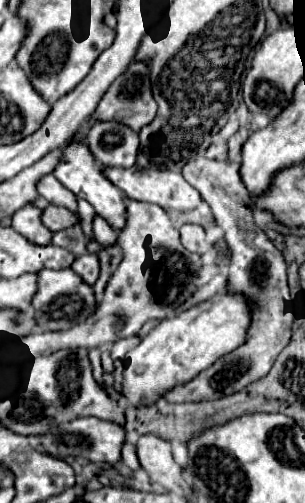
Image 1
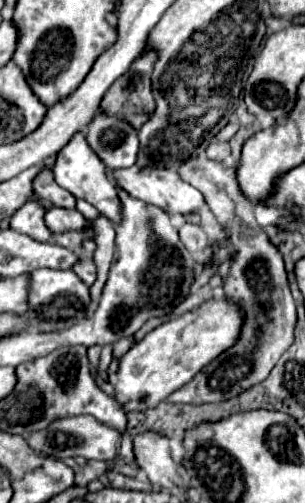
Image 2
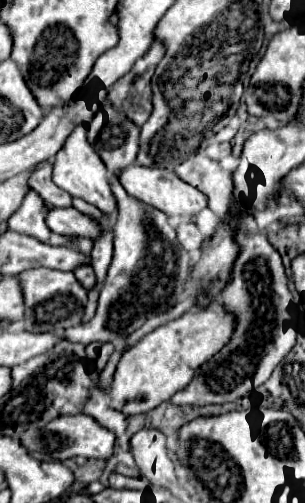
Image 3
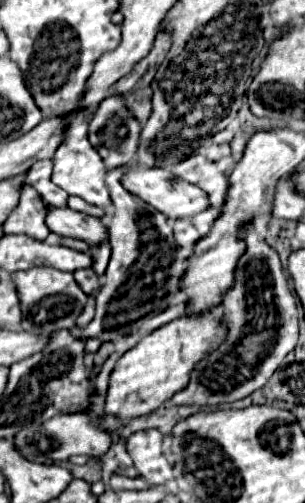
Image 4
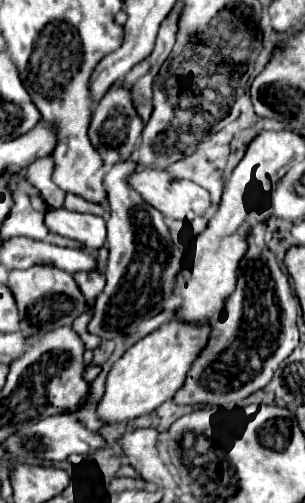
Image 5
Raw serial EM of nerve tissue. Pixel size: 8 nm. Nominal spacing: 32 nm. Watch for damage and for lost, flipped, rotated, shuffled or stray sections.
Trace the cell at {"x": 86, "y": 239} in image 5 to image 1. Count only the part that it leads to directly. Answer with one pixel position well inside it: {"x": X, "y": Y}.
{"x": 57, "y": 219}

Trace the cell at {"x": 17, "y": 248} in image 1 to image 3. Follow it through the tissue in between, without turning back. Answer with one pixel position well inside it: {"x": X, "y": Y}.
{"x": 11, "y": 253}

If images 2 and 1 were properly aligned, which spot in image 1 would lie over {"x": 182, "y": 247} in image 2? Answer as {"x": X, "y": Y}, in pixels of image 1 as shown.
{"x": 182, "y": 247}

